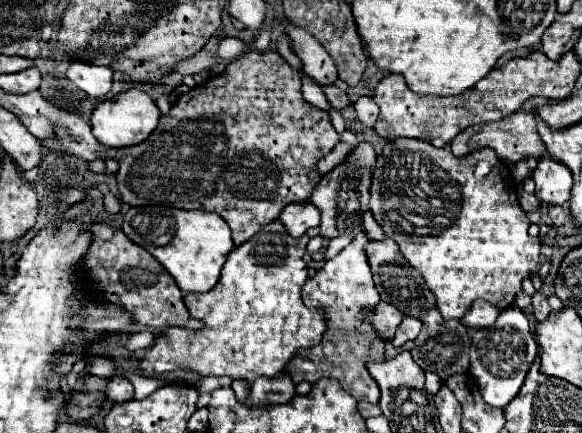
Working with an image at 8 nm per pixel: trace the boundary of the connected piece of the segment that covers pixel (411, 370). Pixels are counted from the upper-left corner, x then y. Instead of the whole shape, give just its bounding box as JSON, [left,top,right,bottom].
[366,350,424,417]

